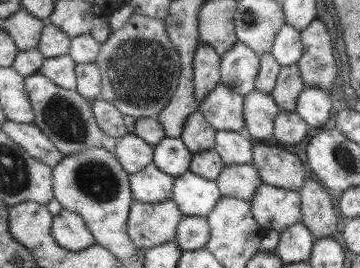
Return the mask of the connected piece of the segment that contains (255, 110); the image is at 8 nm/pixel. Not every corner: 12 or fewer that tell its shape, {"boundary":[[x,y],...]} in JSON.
{"boundary":[[270,94],[242,96],[248,137],[269,139],[278,110]]}

